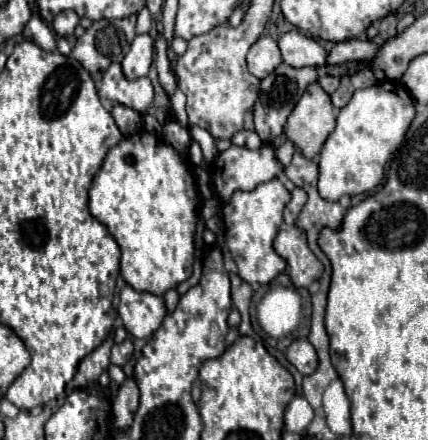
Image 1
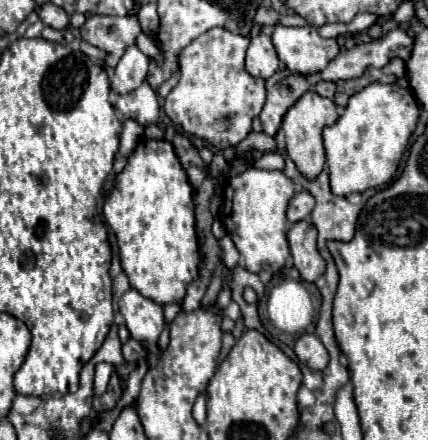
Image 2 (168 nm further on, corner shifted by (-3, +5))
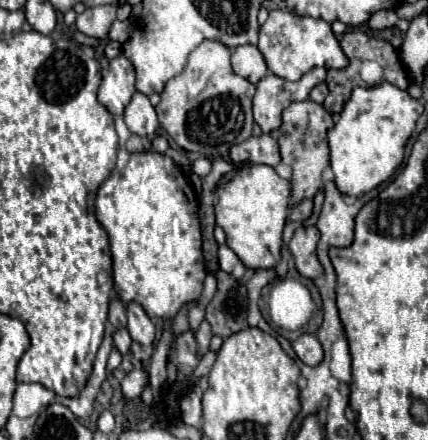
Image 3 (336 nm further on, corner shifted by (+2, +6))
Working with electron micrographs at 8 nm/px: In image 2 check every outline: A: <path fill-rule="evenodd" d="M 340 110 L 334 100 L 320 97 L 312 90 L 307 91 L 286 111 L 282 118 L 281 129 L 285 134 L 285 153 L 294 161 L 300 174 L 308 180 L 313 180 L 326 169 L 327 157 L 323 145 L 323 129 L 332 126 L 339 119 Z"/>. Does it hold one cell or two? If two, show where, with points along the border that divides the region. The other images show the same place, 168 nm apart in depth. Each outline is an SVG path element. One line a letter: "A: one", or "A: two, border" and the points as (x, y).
A: one

